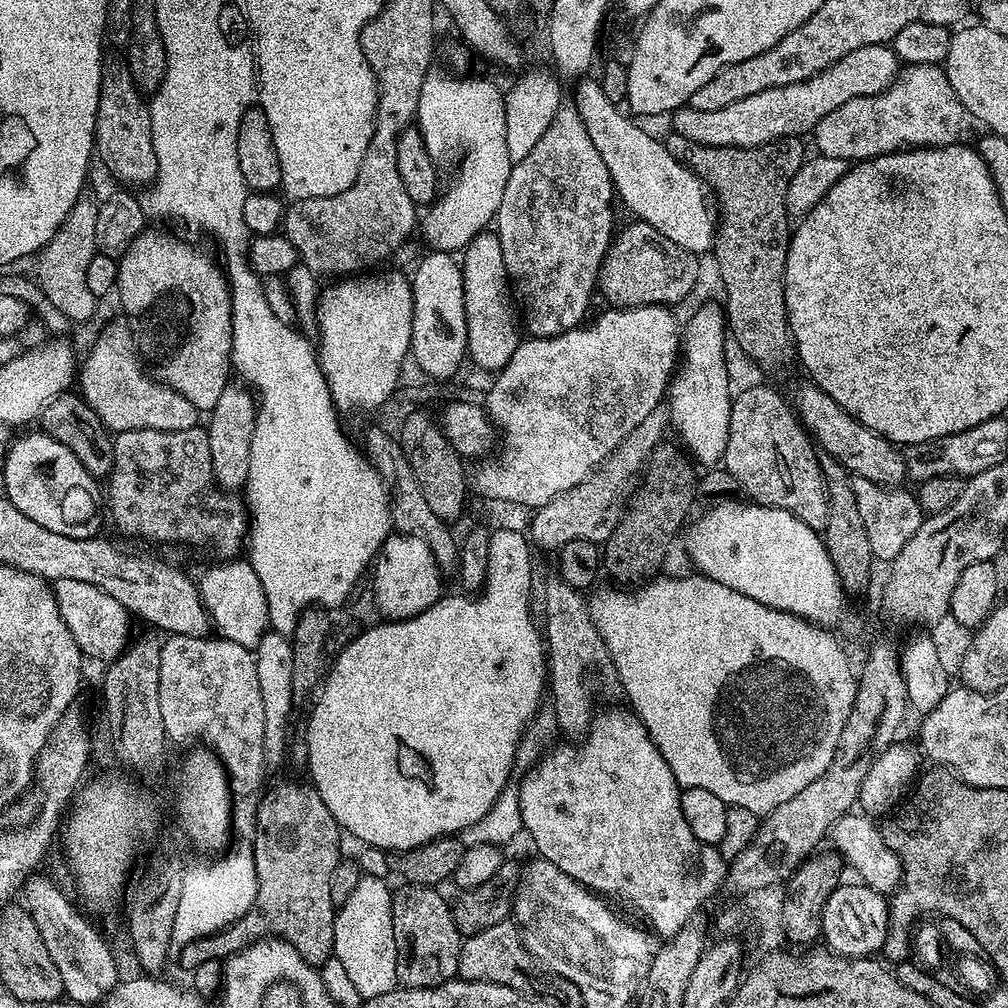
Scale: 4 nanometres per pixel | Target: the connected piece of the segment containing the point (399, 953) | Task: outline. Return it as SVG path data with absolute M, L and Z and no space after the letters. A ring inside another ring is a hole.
M401 883L392 893L392 921L394 922L394 942L396 943L396 979L403 987L406 988L437 988L446 982L457 979L458 976L458 958L460 957L460 946L462 937L458 926L452 917L452 904L444 901L444 896L432 886L421 886L419 884Z

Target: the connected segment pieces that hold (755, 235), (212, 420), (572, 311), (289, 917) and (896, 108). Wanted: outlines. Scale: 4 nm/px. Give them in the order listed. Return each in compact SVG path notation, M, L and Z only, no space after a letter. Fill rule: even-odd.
M672 132L669 137L666 143L670 154L674 154L678 162L685 164L705 184L718 209L714 257L716 256L716 268L720 271L720 284L724 287L722 309L727 317L727 331L734 344L748 354L765 373L776 372L794 360L794 345L792 332L788 328L784 293L786 254L790 239L786 190L790 190L790 178L794 178L794 174L798 174L804 164L806 151L804 152L801 141L795 136L784 136L781 140L771 140L769 144L759 144L756 148L706 146L690 142L690 138L682 138L682 134L677 132Z
M228 387L222 394L222 398L218 398L218 406L214 406L210 410L209 416L212 417L209 418L208 424L206 420L210 458L212 459L212 475L215 483L224 490L240 490L248 482L250 442L256 425L258 400L247 387L239 387Z
M561 103L557 113L553 116L553 121L550 122L549 129L542 134L542 138L538 139L538 144L534 146L534 150L530 151L530 154L527 154L523 160L513 163L512 173L506 184L505 194L502 197L502 204L498 208L494 219L494 231L500 238L508 279L519 303L522 305L522 320L523 323L525 320L529 330L527 333L531 337L535 339L556 337L581 325L583 320L580 319L588 312L588 303L592 300L592 292L594 296L597 291L598 277L602 271L602 265L609 255L610 245L614 240L614 232L612 236L612 200L614 204L612 179L606 170L606 162L602 162L602 154L598 154L598 150L594 148L594 142L590 140L590 134L586 132L586 126L576 109L575 103Z
M311 783L276 784L266 792L259 797L260 805L256 808L256 840L251 841L256 867L254 902L247 914L231 928L217 932L215 936L198 938L179 949L178 955L184 964L195 966L202 962L234 956L242 949L251 947L257 940L265 938L285 940L287 944L294 946L294 950L298 950L306 963L313 966L323 966L327 960L333 959L334 922L338 908L330 898L330 878L334 878L334 866L338 866L342 859L342 829Z
M909 64L901 67L896 81L885 92L866 98L854 98L846 106L838 106L814 129L815 151L821 156L842 158L849 162L870 160L873 156L885 156L887 152L899 152L905 148L941 148L944 144L954 144L961 139L966 113L954 86L950 86L947 71L938 64Z

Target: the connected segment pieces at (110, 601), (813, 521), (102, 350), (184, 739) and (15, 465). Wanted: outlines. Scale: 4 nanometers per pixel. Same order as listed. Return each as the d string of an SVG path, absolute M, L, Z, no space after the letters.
M66 578L55 581L54 595L60 616L85 657L93 656L96 660L111 662L124 653L130 643L130 614L115 598L106 594L106 590L90 586L90 582L74 582L74 578Z
M763 382L753 389L735 393L730 410L729 430L732 441L728 444L729 468L732 468L734 478L740 477L741 484L748 488L749 501L764 504L767 508L786 510L802 522L806 522L806 526L810 526L814 531L823 533L828 521L828 491L820 469L817 449L814 447L812 437L800 423L793 405L789 401L787 404L774 389L768 386Z
M120 322L107 323L99 329L100 337L88 352L84 365L78 368L78 388L84 400L98 414L109 433L126 430L190 430L202 420L201 409L182 398L178 390L157 384L147 371L140 369L134 353L128 349L128 332Z
M169 635L161 643L158 706L162 706L164 735L171 743L173 740L176 744L200 745L211 750L228 773L231 791L237 797L252 795L255 797L261 791L260 783L264 780L264 772L266 773L264 762L266 714L262 714L262 690L258 690L256 657L253 649L238 646L238 642L230 642L223 638L212 639L211 635Z
M43 430L28 432L11 441L7 447L4 467L4 492L7 500L38 522L38 526L46 526L46 530L54 530L54 534L66 534L75 540L91 540L97 535L96 515L102 508L102 488L97 477L91 476L62 446L62 442L54 442Z

